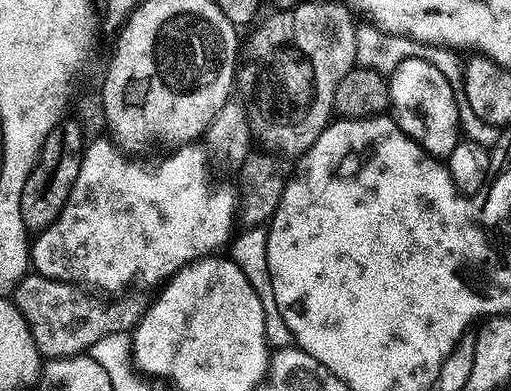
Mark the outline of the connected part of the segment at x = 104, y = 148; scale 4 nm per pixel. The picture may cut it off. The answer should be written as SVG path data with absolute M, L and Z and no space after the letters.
M111 137L96 138L84 148L78 176L68 193L60 214L30 242L30 266L44 278L66 282L77 288L89 286L119 295L137 278L144 286L168 281L183 266L198 258L210 258L229 245L234 237L232 221L238 218L238 190L228 182L215 182L208 167L209 151L200 144L180 144L173 154L157 162L127 158Z

